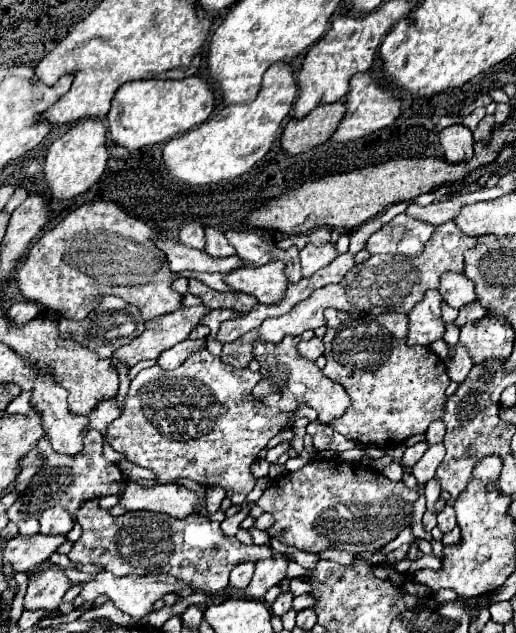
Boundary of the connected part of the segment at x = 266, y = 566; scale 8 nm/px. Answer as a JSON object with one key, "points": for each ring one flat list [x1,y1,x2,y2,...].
{"points":[[282,556,258,562,254,578,252,578,252,584,244,590,244,594,248,598,262,600,268,588,276,586,278,582,282,582,286,578,286,568,288,568,288,560,282,558]]}

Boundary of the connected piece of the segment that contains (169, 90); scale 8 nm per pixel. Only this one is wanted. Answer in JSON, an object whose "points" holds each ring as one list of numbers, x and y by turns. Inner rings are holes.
{"points":[[202,76,184,80,136,80,118,88,106,116,110,138,126,150,162,144,208,120,214,110,214,90]]}

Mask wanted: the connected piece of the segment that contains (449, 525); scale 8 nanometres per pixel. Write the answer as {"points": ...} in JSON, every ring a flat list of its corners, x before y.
{"points":[[446,504,446,508,438,514,438,528,440,528,442,532,450,532,454,526,456,526,456,512,454,512,454,506]]}

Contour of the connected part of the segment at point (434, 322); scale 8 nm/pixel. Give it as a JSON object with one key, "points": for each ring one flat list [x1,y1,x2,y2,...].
{"points":[[428,290,424,298,408,312,408,344,424,344,430,346,432,342,444,336,444,322,440,316,440,302,442,296,438,290]]}

